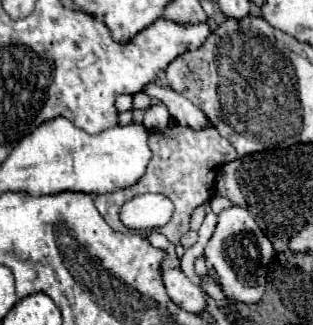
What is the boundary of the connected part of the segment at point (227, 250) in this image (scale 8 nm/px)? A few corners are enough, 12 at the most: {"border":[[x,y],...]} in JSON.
{"border":[[246,209],[218,215],[204,255],[228,297],[258,303],[274,249]]}

